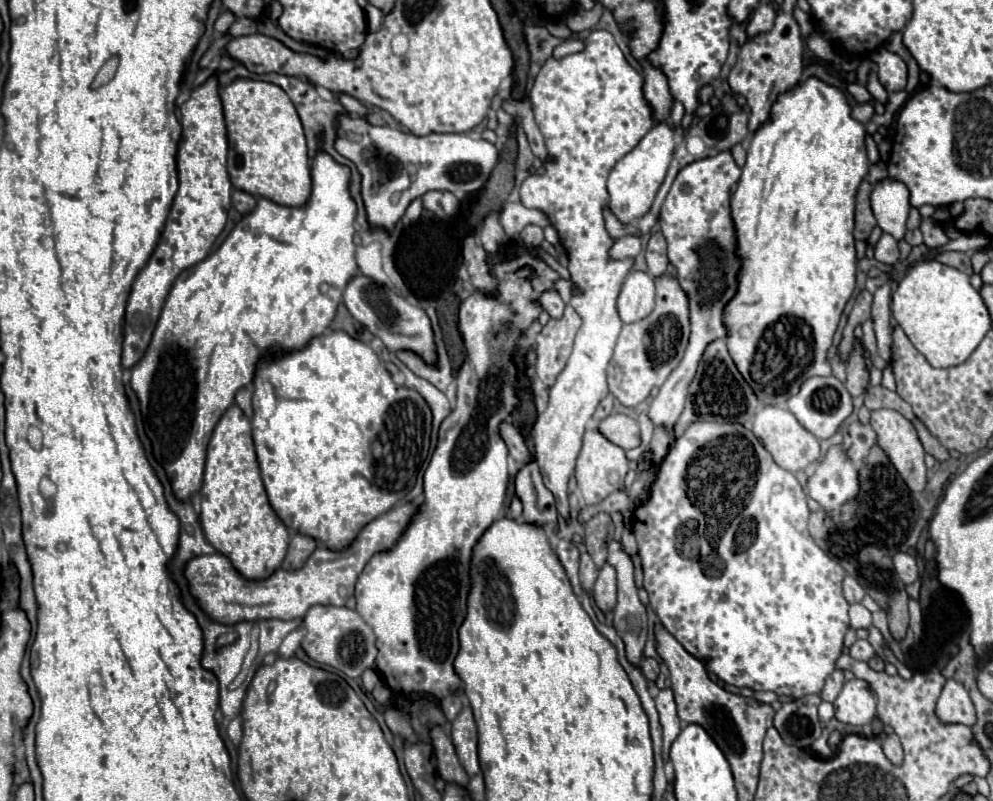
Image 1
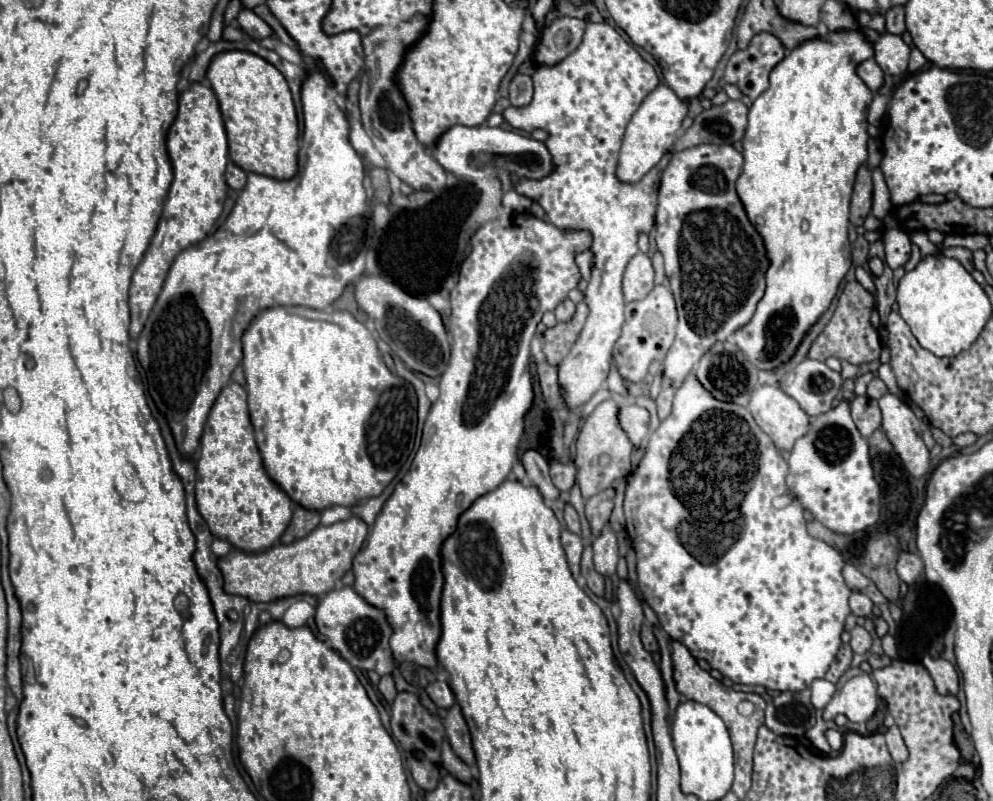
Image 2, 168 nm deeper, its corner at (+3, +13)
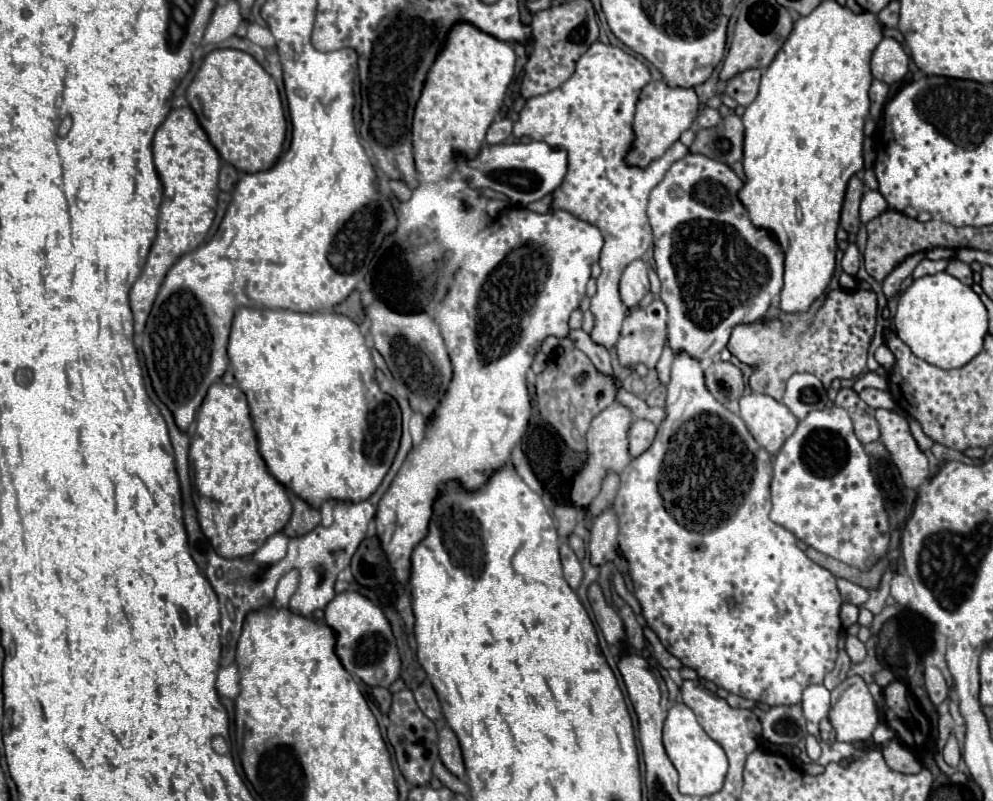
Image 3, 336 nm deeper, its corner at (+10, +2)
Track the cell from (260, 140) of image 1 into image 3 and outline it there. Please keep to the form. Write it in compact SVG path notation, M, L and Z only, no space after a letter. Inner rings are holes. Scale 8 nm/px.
M237 49L211 51L187 89L187 101L221 159L237 171L265 171L279 159L287 131L281 97L273 77L249 53Z

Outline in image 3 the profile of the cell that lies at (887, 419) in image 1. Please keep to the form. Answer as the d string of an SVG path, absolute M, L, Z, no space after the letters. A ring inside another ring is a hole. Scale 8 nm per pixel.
M877 409L875 411L881 441L891 453L903 481L907 487L919 487L929 475L929 463L925 453L919 451L915 439L909 433L909 423L903 415L895 411Z

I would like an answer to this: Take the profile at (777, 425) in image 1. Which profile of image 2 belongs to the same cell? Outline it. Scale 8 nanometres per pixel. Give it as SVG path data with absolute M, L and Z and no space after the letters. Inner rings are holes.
M778 386L756 388L750 396L748 410L782 452L790 452L792 444L808 432L810 416Z

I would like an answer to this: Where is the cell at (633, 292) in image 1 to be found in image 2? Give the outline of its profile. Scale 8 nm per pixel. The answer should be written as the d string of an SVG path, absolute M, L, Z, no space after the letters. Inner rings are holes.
M642 252L634 256L624 272L624 296L628 302L642 300L654 288L654 268L648 256Z

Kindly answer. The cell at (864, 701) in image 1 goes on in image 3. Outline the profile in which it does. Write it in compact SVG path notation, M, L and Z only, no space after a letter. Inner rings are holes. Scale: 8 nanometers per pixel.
M853 675L835 691L841 691L841 695L831 705L827 717L837 731L837 741L855 743L869 739L879 717L867 683L861 677Z

